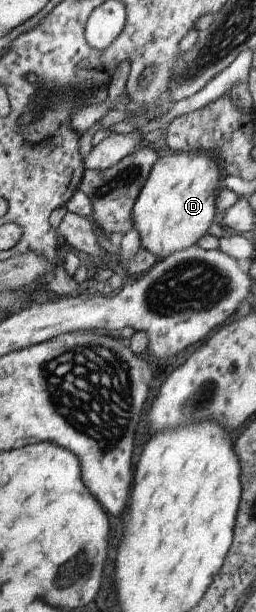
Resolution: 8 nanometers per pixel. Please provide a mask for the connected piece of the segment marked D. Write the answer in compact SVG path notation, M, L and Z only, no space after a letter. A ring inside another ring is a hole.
M181 151L160 158L136 200L134 229L140 234L141 246L160 259L199 242L219 219L215 201L226 172L216 155L202 151Z

